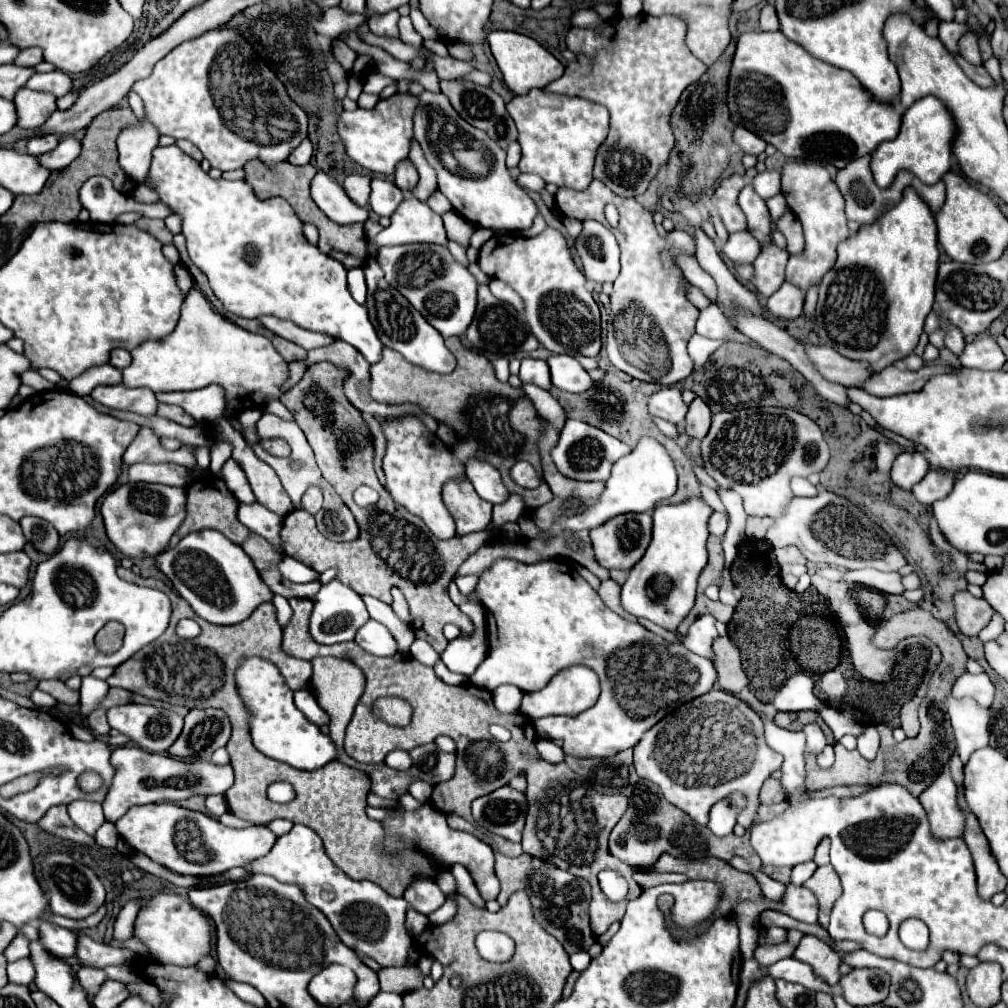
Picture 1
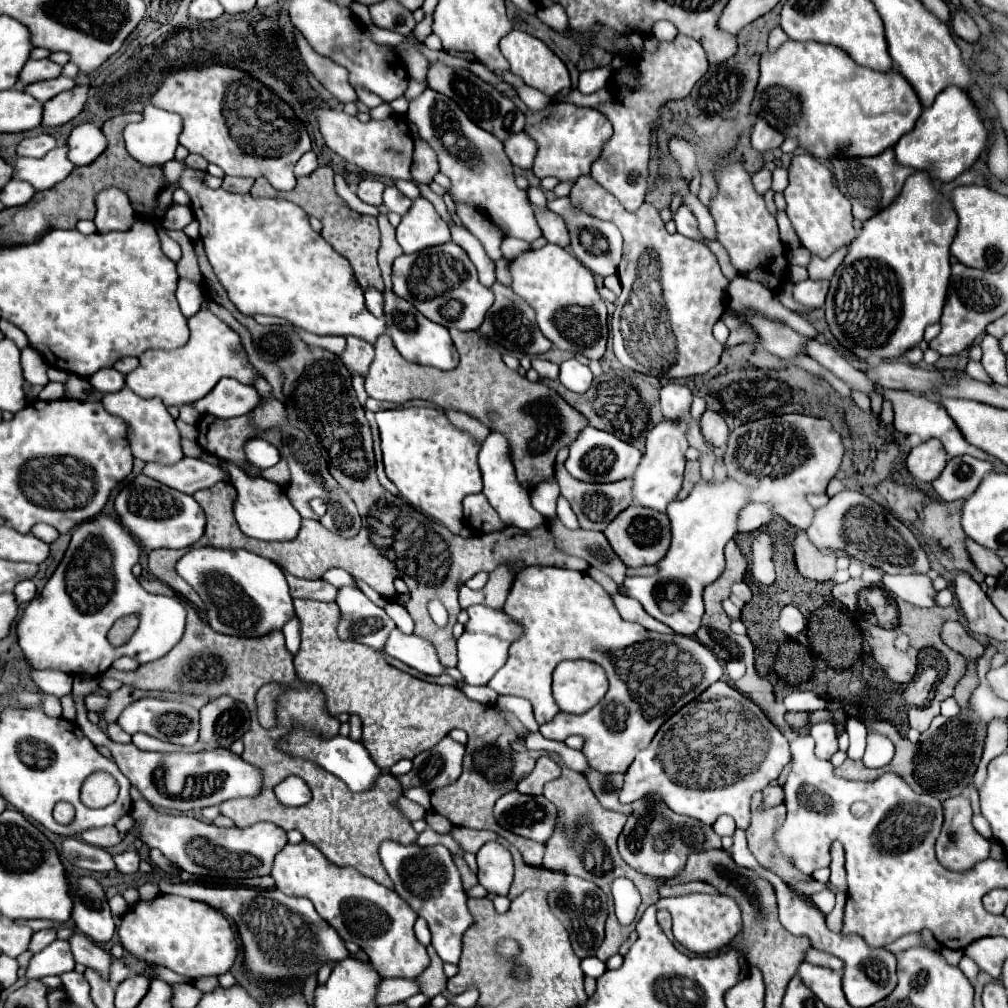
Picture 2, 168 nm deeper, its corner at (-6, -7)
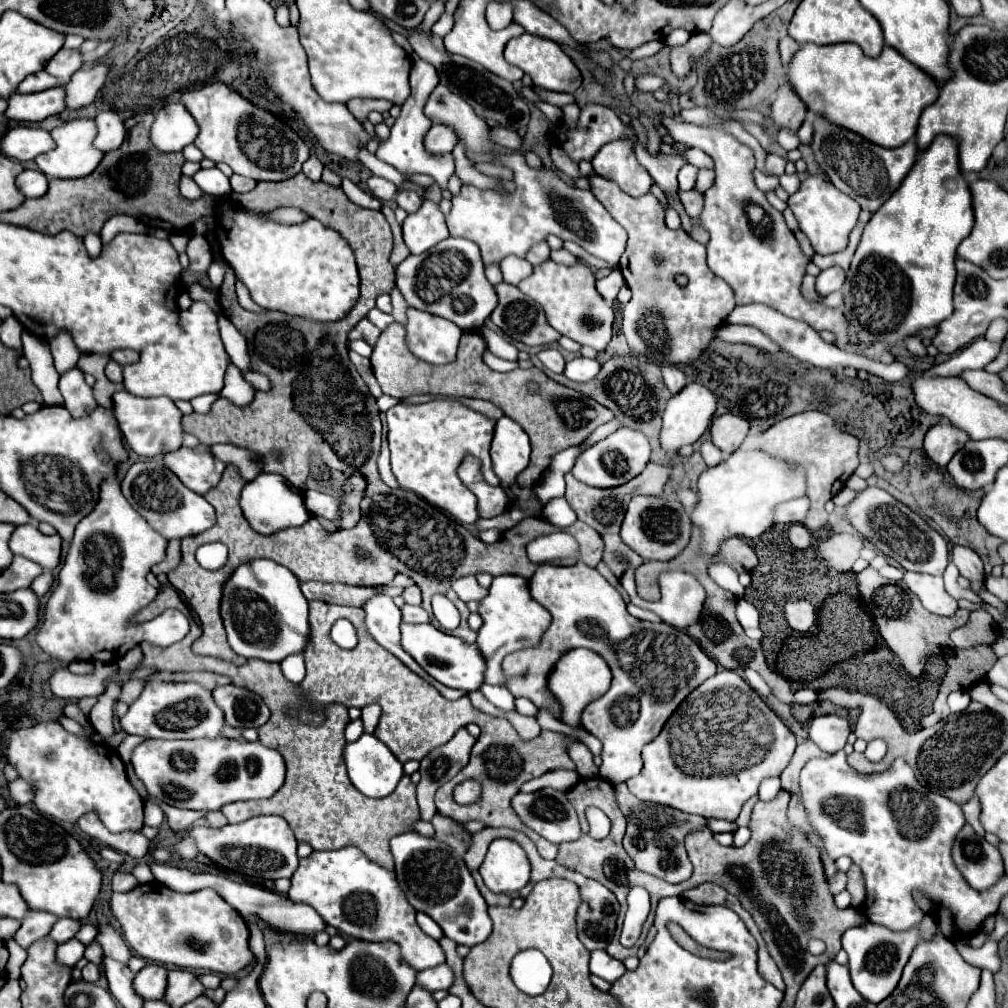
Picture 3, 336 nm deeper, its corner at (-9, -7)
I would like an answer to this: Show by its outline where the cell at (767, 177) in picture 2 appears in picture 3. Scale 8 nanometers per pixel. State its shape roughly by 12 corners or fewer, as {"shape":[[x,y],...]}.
{"shape":[[767,155],[765,171],[769,175],[785,173],[785,161],[779,155]]}

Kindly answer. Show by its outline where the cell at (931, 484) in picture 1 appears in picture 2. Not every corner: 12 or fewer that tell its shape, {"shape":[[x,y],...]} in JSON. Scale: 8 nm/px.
{"shape":[[950,459],[932,481],[938,501],[970,497],[988,461]]}

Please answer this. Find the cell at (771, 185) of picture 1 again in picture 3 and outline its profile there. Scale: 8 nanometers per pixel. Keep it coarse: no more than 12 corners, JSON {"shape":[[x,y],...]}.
{"shape":[[783,175],[781,187],[789,195],[799,189],[801,181],[797,175]]}

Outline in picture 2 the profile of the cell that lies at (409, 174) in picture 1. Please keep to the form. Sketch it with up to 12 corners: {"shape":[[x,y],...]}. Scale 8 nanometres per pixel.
{"shape":[[416,141],[410,173],[416,183],[430,185],[438,159],[430,145]]}

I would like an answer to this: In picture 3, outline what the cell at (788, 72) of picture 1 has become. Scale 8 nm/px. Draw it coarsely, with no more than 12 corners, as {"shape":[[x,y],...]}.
{"shape":[[801,45],[809,111],[885,147],[915,137],[937,81],[885,45]]}

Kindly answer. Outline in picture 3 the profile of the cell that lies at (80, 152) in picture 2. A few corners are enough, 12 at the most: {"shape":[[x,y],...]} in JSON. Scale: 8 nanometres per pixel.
{"shape":[[113,109],[97,117],[97,149],[121,147],[125,119]]}

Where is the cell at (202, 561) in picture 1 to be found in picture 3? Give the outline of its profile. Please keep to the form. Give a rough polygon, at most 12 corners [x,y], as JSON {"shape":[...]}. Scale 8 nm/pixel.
{"shape":[[279,563],[225,583],[227,639],[247,659],[309,645],[309,601]]}

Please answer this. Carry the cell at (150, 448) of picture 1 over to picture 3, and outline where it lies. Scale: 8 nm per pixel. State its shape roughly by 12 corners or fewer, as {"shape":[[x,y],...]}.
{"shape":[[113,395],[137,455],[181,447],[181,411],[169,397]]}

